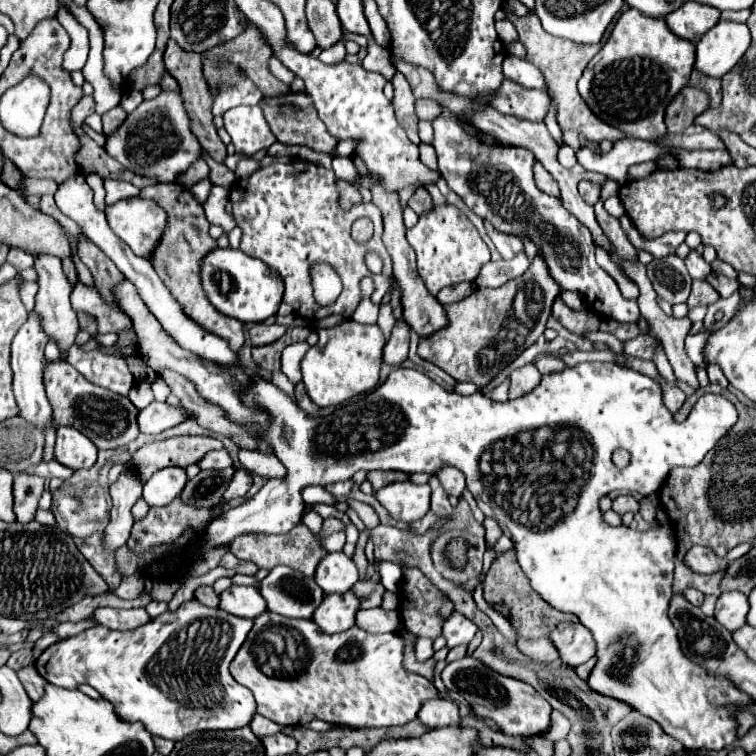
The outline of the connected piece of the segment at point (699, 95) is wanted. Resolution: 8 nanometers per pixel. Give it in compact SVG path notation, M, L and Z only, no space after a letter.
M686 85L668 105L664 121L668 127L668 133L682 133L686 127L690 127L694 123L694 119L706 111L710 107L710 99L708 93Z

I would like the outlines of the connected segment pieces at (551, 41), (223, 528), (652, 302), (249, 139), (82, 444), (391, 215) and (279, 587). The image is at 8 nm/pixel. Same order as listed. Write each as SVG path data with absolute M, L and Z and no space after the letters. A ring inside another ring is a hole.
M528 13L526 17L508 15L508 19L514 23L520 43L528 51L526 59L542 71L542 75L546 79L546 91L552 93L558 101L558 125L562 129L576 129L576 131L584 133L584 137L588 141L594 141L594 143L600 143L604 139L608 139L608 141L626 139L626 135L620 135L620 131L616 131L616 127L608 127L608 123L602 123L602 119L596 119L596 115L592 115L592 111L588 111L588 105L584 103L584 99L580 97L580 93L576 89L578 79L582 77L590 59L600 51L600 45L580 45L580 43L572 43L566 39L548 35L542 29L542 23L534 13Z
M78 173L76 177L66 179L66 183L60 185L54 197L58 209L66 217L74 219L80 225L82 233L114 261L114 265L122 271L128 281L134 283L138 295L142 297L150 313L160 321L164 331L182 349L192 351L206 361L228 369L242 369L248 379L252 379L252 383L248 383L248 387L244 389L244 401L248 403L248 407L260 407L270 415L270 427L262 433L262 439L268 443L268 447L272 447L272 453L286 465L286 477L268 479L268 483L252 499L228 509L226 513L222 513L222 517L212 521L206 529L206 535L202 537L202 547L196 547L194 551L196 559L200 559L202 553L210 547L230 543L232 539L244 533L290 531L300 521L302 489L308 485L326 487L350 479L356 471L420 471L436 475L442 467L456 467L464 473L466 485L476 497L482 513L494 519L504 531L504 535L512 539L518 563L530 579L532 589L554 609L574 613L580 623L594 635L598 647L598 663L594 665L586 681L592 691L628 703L632 711L654 719L668 735L672 735L688 749L704 747L720 751L724 747L730 747L738 739L738 721L734 717L736 705L750 705L752 697L740 691L728 675L712 675L698 663L688 661L680 649L676 629L668 619L668 607L674 595L672 577L676 555L672 527L658 524L648 531L638 531L624 525L612 527L604 523L602 513L598 511L600 497L608 495L614 489L632 489L642 495L656 493L674 467L696 467L704 459L704 455L738 421L738 411L728 397L706 393L696 401L690 415L682 423L676 423L673 414L663 403L660 385L650 377L630 367L620 367L616 363L586 361L572 369L544 375L542 383L530 395L506 403L496 403L484 397L480 391L470 397L464 397L454 391L442 389L428 375L416 369L394 369L388 379L370 395L358 401L350 401L348 405L336 409L326 417L310 417L296 405L290 395L286 395L274 383L266 381L256 371L246 367L222 337L206 331L182 311L180 303L172 297L172 293L168 293L168 287L160 281L154 267L148 261L136 257L116 235L112 235L104 211L94 205L92 189L88 187L84 175ZM572 427L580 427L582 445L578 443L578 437L574 437ZM616 449L626 449L630 453L630 465L626 469L610 465L610 455ZM626 647L636 647L636 657L628 669L628 683L622 683L614 681L608 675L608 669L614 665L616 659L622 659L622 651Z
M624 261L622 263L622 269L624 269L624 273L640 287L640 297L638 297L638 305L640 305L640 313L642 313L642 317L646 319L646 323L648 323L648 335L652 337L652 339L658 339L662 345L664 345L664 351L666 351L666 357L668 357L668 361L670 361L670 365L672 365L672 369L674 369L674 375L676 375L676 379L682 379L682 381L686 381L686 383L690 383L692 387L698 387L698 379L696 379L696 365L688 359L688 355L686 355L686 351L684 351L684 339L686 339L686 335L690 333L690 327L692 327L692 321L688 319L688 317L684 317L684 319L676 319L676 317L666 317L664 315L664 311L658 307L658 303L656 303L656 291L654 291L654 287L652 287L652 283L650 283L650 279L648 279L648 275L646 275L646 265L642 265L640 261Z
M234 107L224 113L224 129L232 137L236 153L254 155L276 143L262 111L254 107Z
M58 427L54 449L54 459L58 463L74 471L90 469L96 463L96 453L98 449L90 443L90 439L86 439L86 435L72 427Z
M380 183L370 187L372 193L372 201L380 207L382 217L384 217L384 245L388 249L388 253L392 255L394 261L394 275L396 275L396 283L402 289L402 321L406 321L410 325L410 329L422 339L422 337L430 337L436 333L436 329L440 331L442 327L446 327L446 311L444 307L438 303L438 299L434 295L428 295L428 289L424 287L424 281L420 279L418 271L416 271L416 257L414 251L410 247L410 243L406 241L404 233L404 221L402 221L402 205L398 199L398 193L394 191L384 191L384 187L380 187Z
M274 567L266 579L262 579L260 593L268 603L268 611L280 613L292 619L312 619L316 607L324 599L324 591L314 577L300 575L290 567Z

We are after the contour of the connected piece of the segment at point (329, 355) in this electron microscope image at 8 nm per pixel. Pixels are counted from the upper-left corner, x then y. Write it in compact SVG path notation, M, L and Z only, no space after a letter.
M346 319L332 329L318 329L318 343L308 349L302 359L302 381L310 399L318 407L334 407L345 404L360 393L366 393L378 385L382 367L384 335L378 325L362 325Z

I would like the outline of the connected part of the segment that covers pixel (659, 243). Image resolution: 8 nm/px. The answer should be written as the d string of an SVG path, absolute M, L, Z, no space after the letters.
M626 214L620 217L619 221L632 245L637 250L644 249L648 253L652 253L654 259L664 259L666 255L674 253L676 247L680 243L684 243L684 239L686 239L686 233L680 231L680 233L666 233L666 235L662 235L658 239L646 240L639 237L639 232Z

